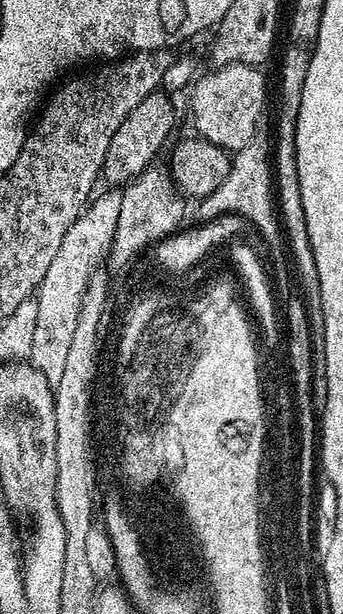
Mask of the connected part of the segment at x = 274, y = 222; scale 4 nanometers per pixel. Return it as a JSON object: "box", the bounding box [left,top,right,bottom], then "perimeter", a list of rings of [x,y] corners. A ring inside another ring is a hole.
{"box":[196,128,282,242],"perimeter":[[[264,128],[257,129],[255,136],[252,137],[250,140],[250,144],[246,144],[245,146],[242,147],[241,150],[235,151],[231,155],[230,158],[230,165],[228,167],[228,171],[226,172],[226,180],[222,180],[222,184],[218,188],[214,188],[214,192],[210,192],[209,194],[206,195],[205,198],[199,199],[198,205],[200,206],[196,210],[196,214],[198,219],[200,220],[220,220],[223,219],[225,216],[230,216],[226,214],[237,214],[238,217],[240,218],[245,218],[246,221],[249,222],[250,225],[253,226],[254,229],[257,230],[258,233],[261,234],[262,237],[265,238],[266,241],[268,242],[276,242],[279,240],[281,241],[282,238],[282,223],[278,217],[278,207],[276,204],[276,199],[274,197],[274,166],[273,166],[273,158],[274,158],[274,146],[273,143],[270,141],[270,134],[267,134],[266,131],[264,131]]]}

